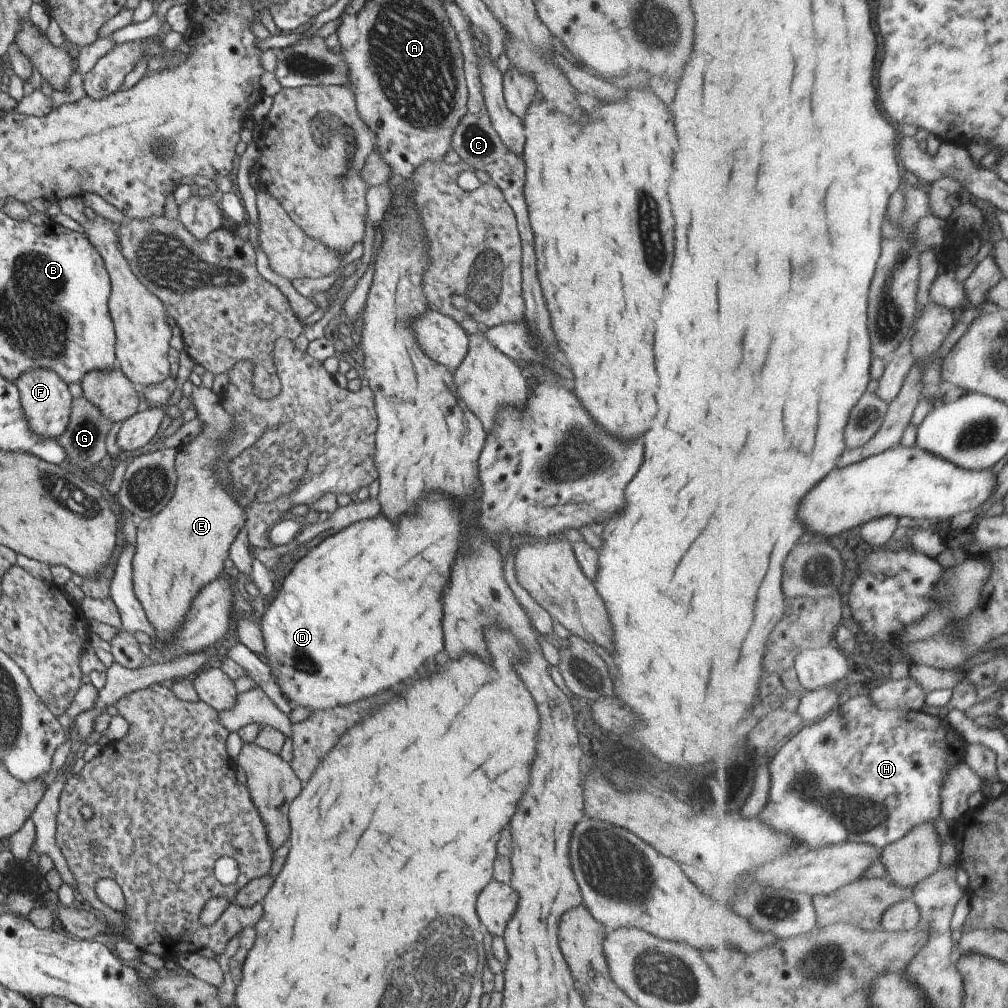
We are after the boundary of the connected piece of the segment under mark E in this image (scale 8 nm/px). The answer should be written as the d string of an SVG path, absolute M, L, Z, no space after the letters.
M194 387L190 397L198 419L203 423L202 433L190 443L177 448L174 460L176 483L165 508L149 518L136 520L135 550L131 561L132 589L153 627L156 649L159 648L159 643L165 645L174 638L197 593L225 570L223 560L228 557L229 547L237 532L244 526L244 511L224 489L223 482L220 483L214 476L214 466L218 461L218 454L225 449L226 438L233 424L232 418L220 405L219 395L211 389Z

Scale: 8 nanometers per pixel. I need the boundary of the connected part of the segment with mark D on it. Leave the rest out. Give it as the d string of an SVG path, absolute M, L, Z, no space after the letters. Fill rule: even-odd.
M429 494L415 504L415 512L401 514L393 524L380 512L375 516L348 524L345 528L326 536L301 556L285 575L283 582L266 607L260 608L255 615L264 640L267 666L271 669L280 691L288 698L292 708L305 707L311 712L321 712L337 705L348 705L361 698L369 698L405 678L411 678L419 664L443 650L441 638L441 588L449 582L449 572L457 554L457 548L465 534L465 520L461 518L461 506L443 494Z

